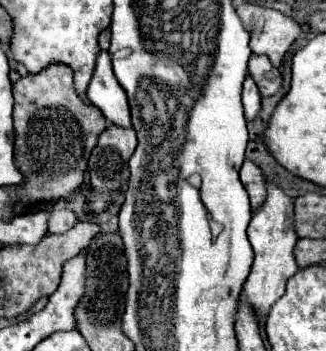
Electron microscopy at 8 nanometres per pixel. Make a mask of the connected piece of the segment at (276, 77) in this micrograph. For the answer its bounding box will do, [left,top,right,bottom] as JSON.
[248,55,282,97]

